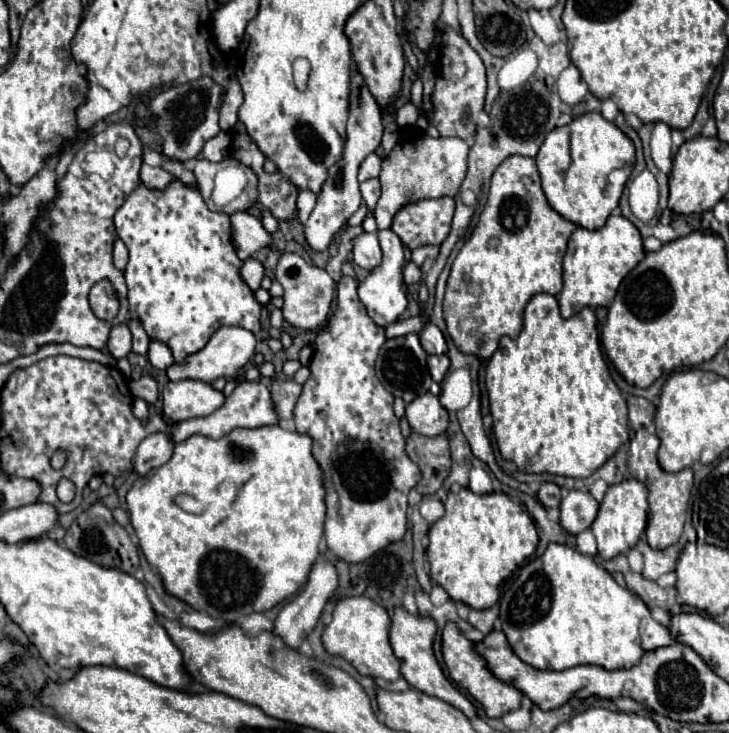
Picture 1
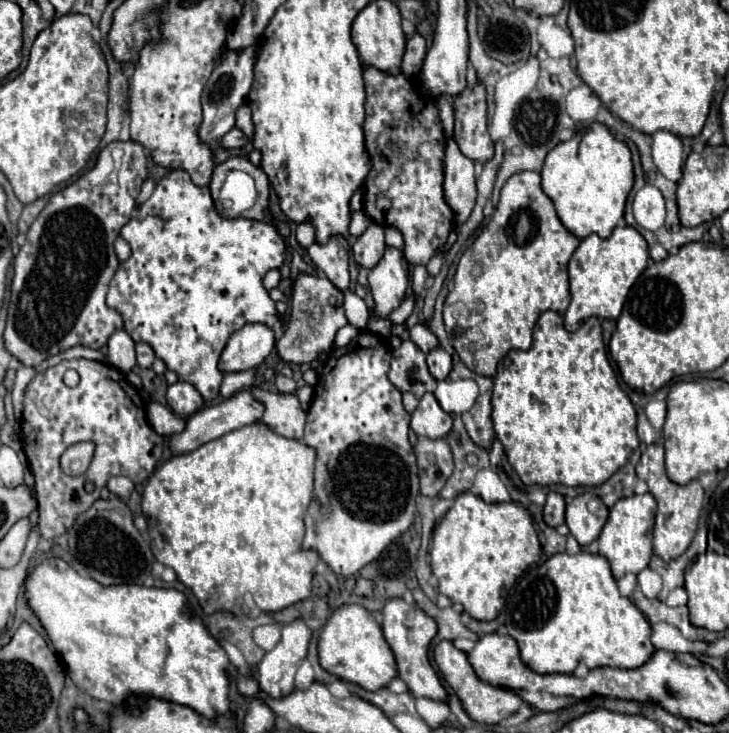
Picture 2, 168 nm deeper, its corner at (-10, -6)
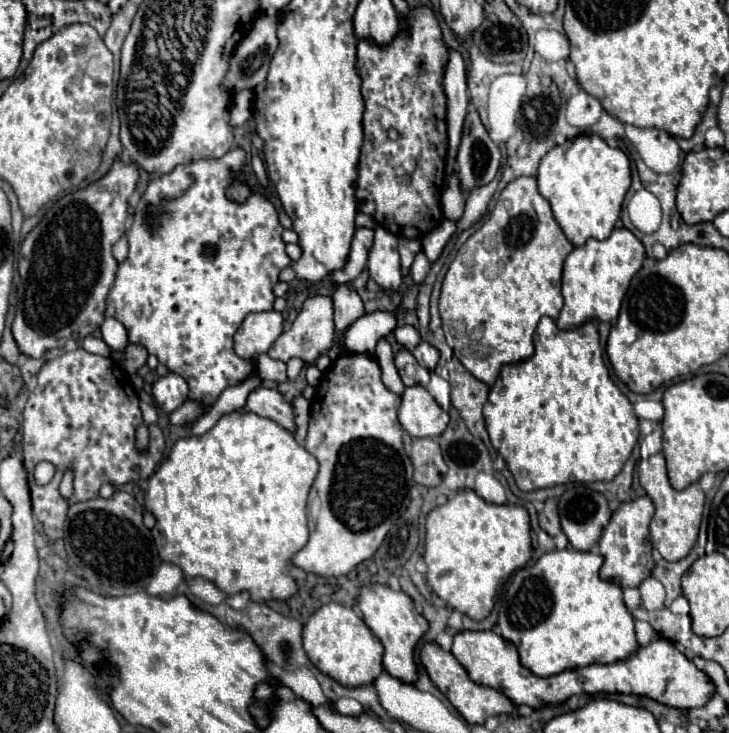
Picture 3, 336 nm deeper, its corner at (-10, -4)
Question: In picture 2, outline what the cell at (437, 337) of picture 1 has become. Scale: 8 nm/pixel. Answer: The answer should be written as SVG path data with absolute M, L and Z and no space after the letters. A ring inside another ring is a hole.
M414 325L414 327L408 329L408 333L410 333L410 341L416 343L420 347L420 351L424 351L424 353L438 347L436 335L426 325Z

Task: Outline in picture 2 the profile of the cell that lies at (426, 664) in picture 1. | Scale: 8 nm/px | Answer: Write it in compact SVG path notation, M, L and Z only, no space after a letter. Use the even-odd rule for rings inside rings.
M396 597L396 599L388 599L384 603L382 609L382 633L386 643L390 645L394 659L396 659L396 669L398 669L398 677L408 683L408 691L414 697L428 697L428 699L440 699L446 701L446 691L436 675L436 671L430 665L428 659L428 645L432 641L432 637L436 635L438 627L434 623L434 619L430 619L426 613L422 613L420 609L412 609L404 599Z

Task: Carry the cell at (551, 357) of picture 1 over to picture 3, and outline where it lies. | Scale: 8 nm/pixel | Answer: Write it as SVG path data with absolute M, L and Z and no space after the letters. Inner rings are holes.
M542 317L534 333L534 349L530 359L504 365L490 389L490 397L484 405L484 419L494 449L504 457L522 491L570 481L612 481L630 457L640 433L632 403L614 385L604 365L596 323L588 321L572 331L562 331L550 317Z

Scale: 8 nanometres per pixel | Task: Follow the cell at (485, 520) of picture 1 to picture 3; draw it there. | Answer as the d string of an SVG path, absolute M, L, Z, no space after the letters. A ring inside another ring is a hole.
M472 489L458 493L454 499L430 511L426 517L426 551L424 561L428 565L426 577L434 593L446 601L452 609L468 615L470 619L482 621L494 609L494 595L498 585L505 584L514 571L522 569L532 557L530 543L530 517L528 511L518 504L494 505L486 503Z

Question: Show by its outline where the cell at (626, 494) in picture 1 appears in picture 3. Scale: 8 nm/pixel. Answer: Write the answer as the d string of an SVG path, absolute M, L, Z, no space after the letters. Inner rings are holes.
M648 495L636 497L632 501L620 503L620 507L612 513L610 523L602 531L598 549L604 557L604 565L600 569L600 577L606 581L614 581L620 587L638 587L646 577L650 577L654 559L652 559L652 543L648 525L654 517L654 503Z

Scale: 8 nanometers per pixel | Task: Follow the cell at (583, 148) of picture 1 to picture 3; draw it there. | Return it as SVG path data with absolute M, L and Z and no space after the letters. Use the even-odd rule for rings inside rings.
M578 135L542 157L536 179L568 241L584 245L590 237L606 239L612 233L630 187L630 161L622 149L610 147L600 135Z

